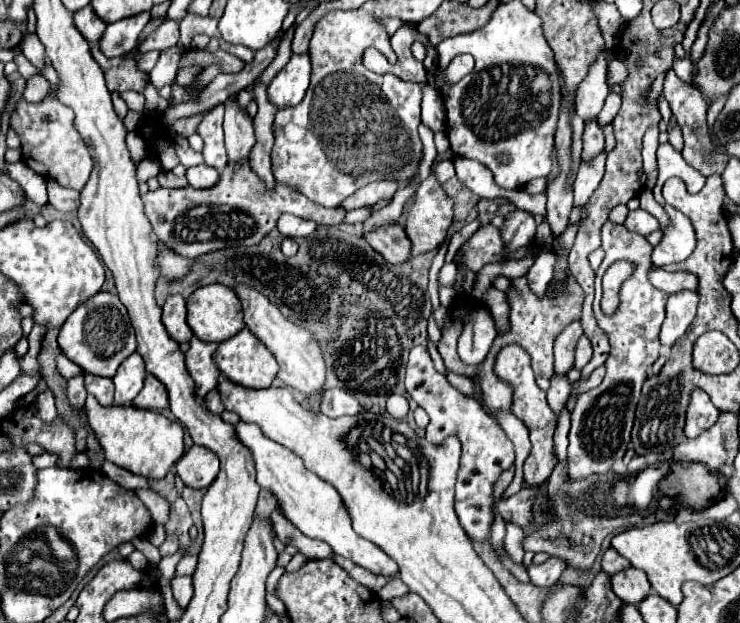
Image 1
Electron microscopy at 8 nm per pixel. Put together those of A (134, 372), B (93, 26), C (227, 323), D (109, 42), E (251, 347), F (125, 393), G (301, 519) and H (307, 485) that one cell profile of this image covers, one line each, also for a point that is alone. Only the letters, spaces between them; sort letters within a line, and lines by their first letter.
A F
B
C
D
E
G H

